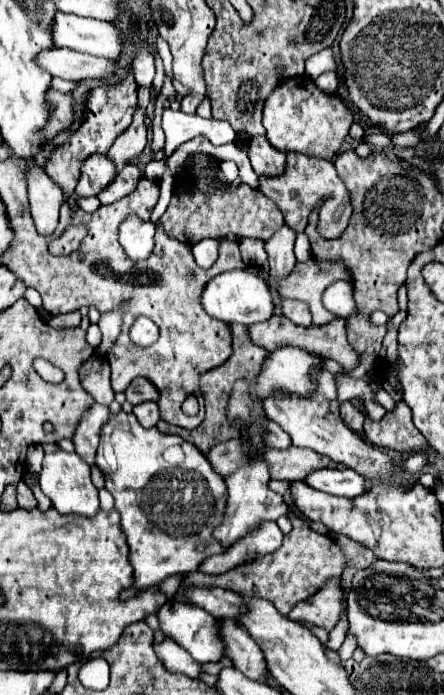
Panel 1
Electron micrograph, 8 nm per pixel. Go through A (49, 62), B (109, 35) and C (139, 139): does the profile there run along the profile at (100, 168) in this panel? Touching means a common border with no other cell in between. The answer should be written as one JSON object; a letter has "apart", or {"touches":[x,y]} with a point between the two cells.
{"A":"apart","B":"apart","C":{"touches":[111,162]}}

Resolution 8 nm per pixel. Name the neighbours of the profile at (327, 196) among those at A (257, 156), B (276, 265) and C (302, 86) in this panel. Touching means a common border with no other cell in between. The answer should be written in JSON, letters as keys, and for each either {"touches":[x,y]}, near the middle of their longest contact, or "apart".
{"A":{"touches":[276,174]},"B":{"touches":[291,227]},"C":{"touches":[309,155]}}

